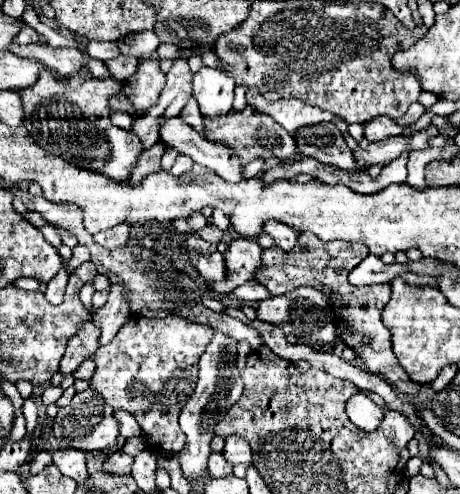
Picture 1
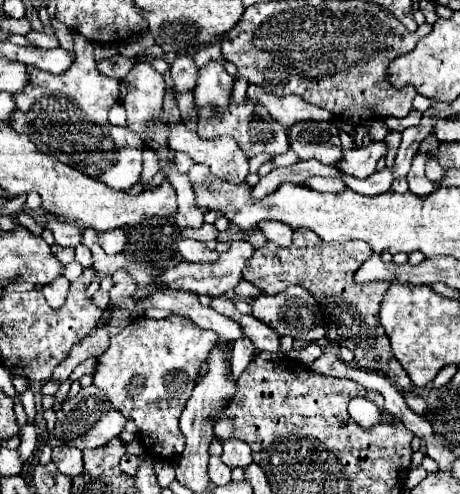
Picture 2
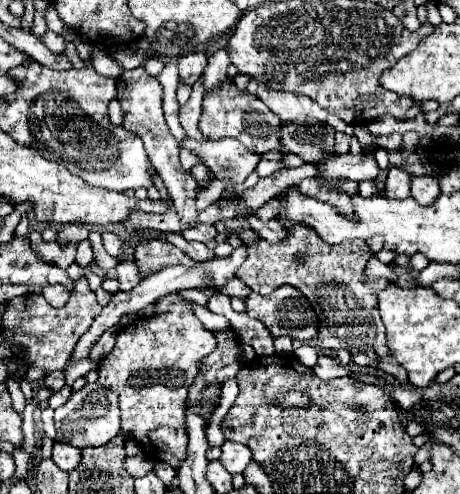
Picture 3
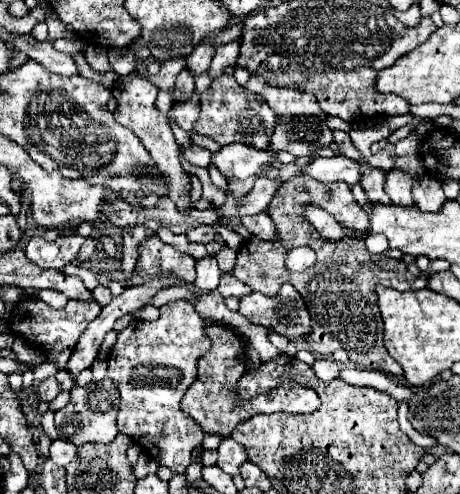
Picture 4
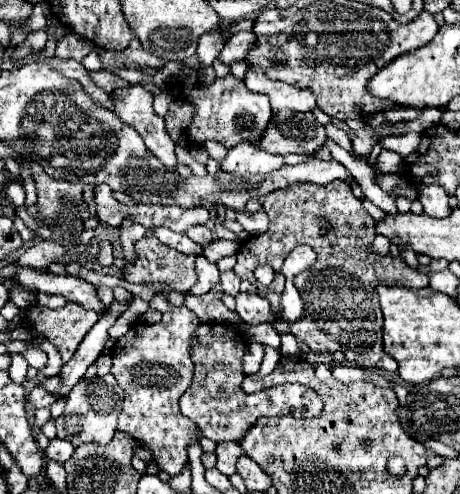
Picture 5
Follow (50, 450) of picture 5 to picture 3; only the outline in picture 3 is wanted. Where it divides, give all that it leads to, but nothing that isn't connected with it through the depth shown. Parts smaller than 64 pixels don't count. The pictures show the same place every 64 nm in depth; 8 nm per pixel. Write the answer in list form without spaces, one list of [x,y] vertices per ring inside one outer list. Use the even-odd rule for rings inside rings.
[[[58,440],[54,442],[54,450],[52,450],[52,460],[60,470],[74,470],[80,464],[80,450],[72,448],[70,444],[60,444]]]

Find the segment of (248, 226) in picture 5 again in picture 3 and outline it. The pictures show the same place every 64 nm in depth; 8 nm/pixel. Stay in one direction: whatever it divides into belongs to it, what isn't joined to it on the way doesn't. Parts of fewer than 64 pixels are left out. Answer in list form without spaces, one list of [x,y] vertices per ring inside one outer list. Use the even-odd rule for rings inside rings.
[[[248,216],[246,222],[262,240],[280,242],[286,238],[286,230],[278,220],[256,220],[256,216]]]

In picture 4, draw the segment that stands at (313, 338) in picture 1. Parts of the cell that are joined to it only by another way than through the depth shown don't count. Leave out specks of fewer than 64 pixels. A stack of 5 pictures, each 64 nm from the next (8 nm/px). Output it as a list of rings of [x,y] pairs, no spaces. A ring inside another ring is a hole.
[[[284,284],[280,294],[274,298],[262,296],[260,292],[242,296],[238,312],[252,320],[252,324],[270,328],[288,340],[304,338],[310,332],[308,310],[292,284]]]

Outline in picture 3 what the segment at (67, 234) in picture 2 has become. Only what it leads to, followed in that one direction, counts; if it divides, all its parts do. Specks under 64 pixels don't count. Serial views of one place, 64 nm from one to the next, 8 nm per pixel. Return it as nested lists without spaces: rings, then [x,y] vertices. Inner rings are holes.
[[[66,224],[57,231],[57,242],[60,244],[78,244],[88,238],[89,230],[85,226]]]

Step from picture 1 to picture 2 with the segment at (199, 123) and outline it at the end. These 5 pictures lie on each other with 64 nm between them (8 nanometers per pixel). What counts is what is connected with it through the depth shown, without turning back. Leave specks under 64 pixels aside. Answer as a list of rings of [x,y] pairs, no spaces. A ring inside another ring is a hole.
[[[192,91],[187,93],[178,94],[176,96],[177,104],[181,113],[182,119],[186,117],[187,114],[194,110],[194,97]]]

